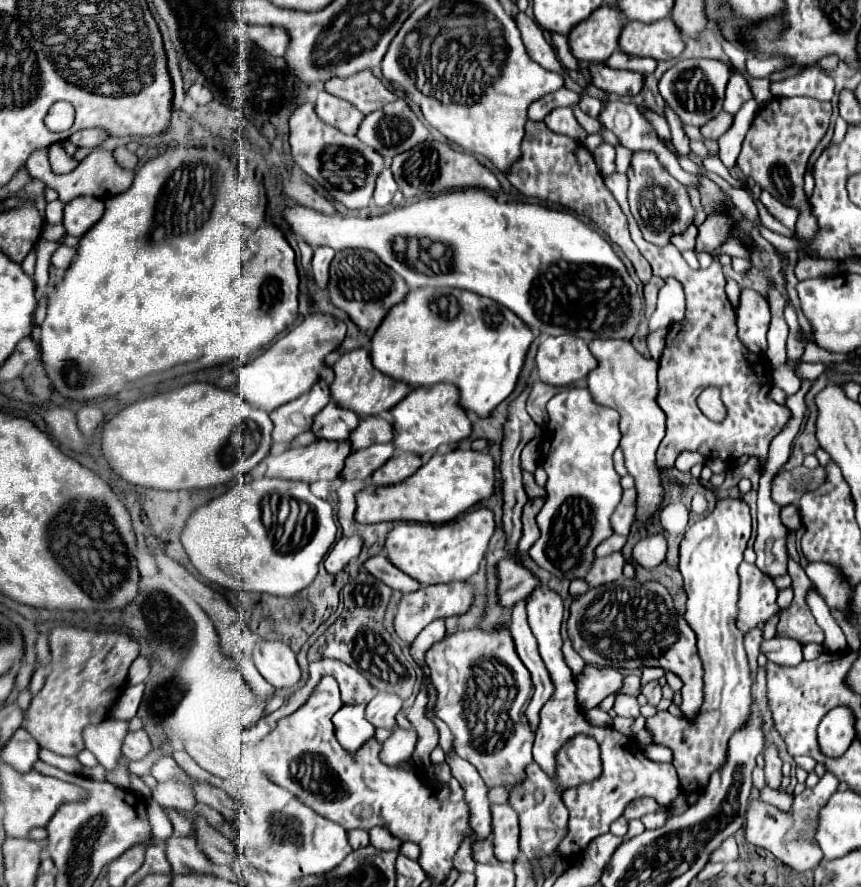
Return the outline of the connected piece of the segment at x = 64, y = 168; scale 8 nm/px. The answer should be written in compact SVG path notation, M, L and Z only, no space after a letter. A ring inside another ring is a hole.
M52 144L49 147L48 159L54 174L68 174L78 166L78 160L68 156L62 148L62 144Z

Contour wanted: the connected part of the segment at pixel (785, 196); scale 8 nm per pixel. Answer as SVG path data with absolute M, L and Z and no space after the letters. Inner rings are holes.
M806 96L798 98L772 98L754 118L738 156L738 166L746 176L752 176L762 190L770 192L776 200L792 206L800 212L796 222L796 234L802 240L818 234L818 220L812 216L810 198L804 192L804 172L810 154L828 130L832 116L830 102L812 100Z

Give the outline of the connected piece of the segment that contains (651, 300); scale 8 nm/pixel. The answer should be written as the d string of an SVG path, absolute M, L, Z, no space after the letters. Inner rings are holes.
M652 276L652 280L644 286L644 302L646 302L646 316L652 316L656 310L656 298L658 290L664 286L664 280L658 276Z

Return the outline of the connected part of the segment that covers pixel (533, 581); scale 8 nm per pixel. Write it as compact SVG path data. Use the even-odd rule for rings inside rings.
M504 558L496 564L496 576L498 604L502 608L510 608L514 602L526 598L538 586L538 578L524 564L514 562L512 558Z

